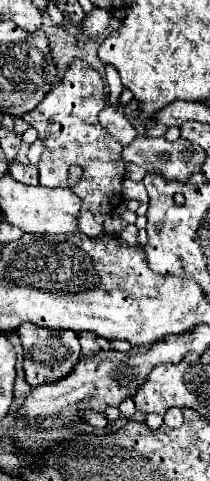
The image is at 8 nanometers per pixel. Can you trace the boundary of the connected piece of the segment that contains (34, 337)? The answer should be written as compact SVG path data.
M22 323L18 327L18 337L20 337L22 347L24 347L26 381L32 387L52 383L60 377L66 377L74 369L74 365L78 363L80 343L78 343L78 333L74 333L74 331L66 331L66 329L54 331L54 329L38 327L38 325L32 325L32 323Z

